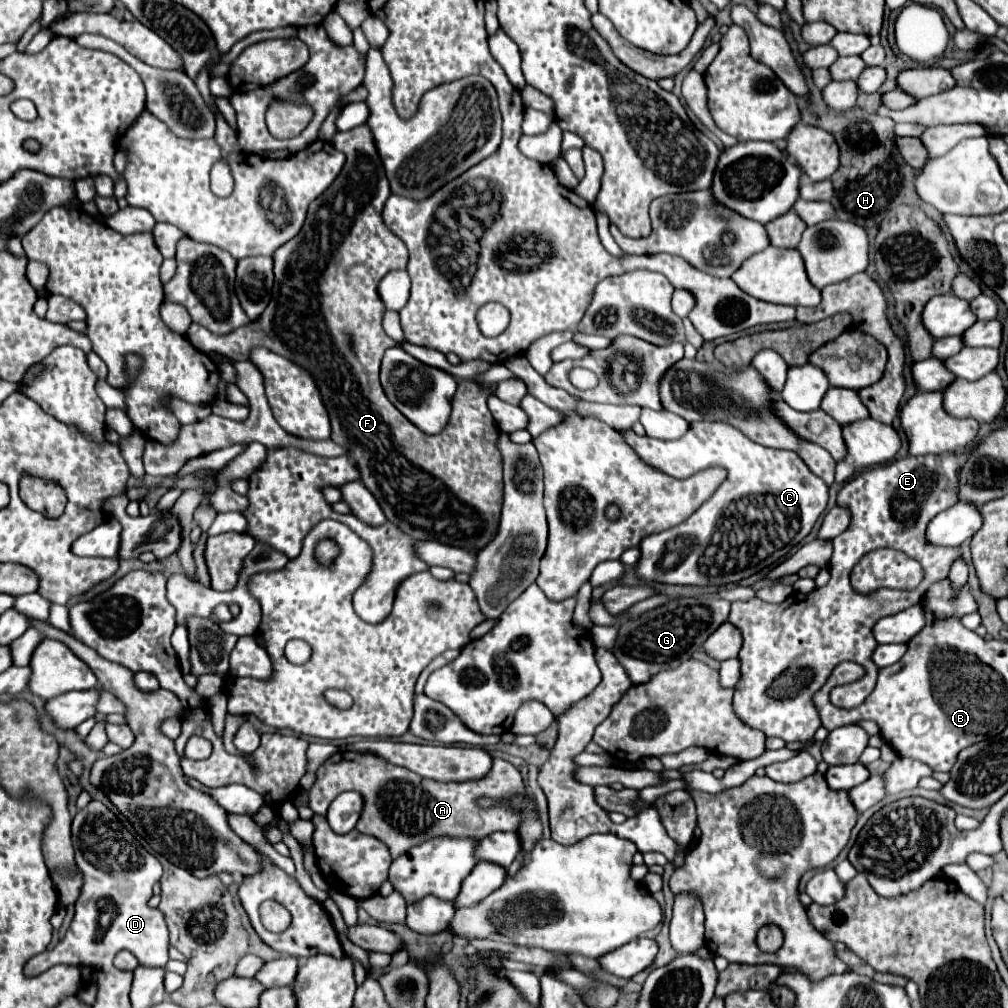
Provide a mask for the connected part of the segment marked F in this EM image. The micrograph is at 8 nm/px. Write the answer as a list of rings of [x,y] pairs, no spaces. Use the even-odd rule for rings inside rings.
[[[361,125],[347,133],[335,133],[331,145],[345,153],[347,161],[333,185],[329,185],[321,197],[311,201],[301,233],[275,251],[275,285],[267,309],[249,325],[226,335],[216,335],[193,323],[187,337],[195,349],[203,353],[214,351],[231,361],[249,359],[249,349],[261,345],[309,369],[321,387],[323,403],[331,417],[331,439],[347,447],[351,459],[361,467],[361,481],[375,495],[385,517],[417,541],[441,541],[451,547],[481,549],[497,533],[503,499],[501,453],[497,449],[499,427],[487,409],[487,397],[491,393],[489,389],[481,389],[475,381],[461,381],[451,403],[451,417],[437,435],[427,435],[417,429],[387,399],[379,383],[379,367],[385,349],[395,343],[381,327],[385,305],[377,287],[389,271],[405,269],[407,247],[387,229],[381,217],[391,189],[369,127]]]

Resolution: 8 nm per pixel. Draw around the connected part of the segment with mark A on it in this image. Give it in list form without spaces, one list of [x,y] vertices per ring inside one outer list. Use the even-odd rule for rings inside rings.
[[[339,751],[335,755],[331,755],[319,769],[317,769],[317,781],[313,785],[313,789],[309,791],[309,807],[313,809],[313,813],[325,815],[327,807],[331,805],[331,801],[343,793],[343,791],[359,791],[365,799],[363,805],[363,813],[361,819],[357,821],[357,831],[365,833],[365,835],[373,835],[377,839],[381,839],[389,851],[391,857],[397,859],[401,853],[405,853],[407,849],[431,839],[431,837],[439,837],[439,835],[449,835],[449,837],[487,837],[489,833],[495,831],[513,831],[519,829],[521,825],[521,813],[511,807],[511,799],[525,795],[525,783],[521,773],[507,761],[503,759],[495,759],[493,761],[493,769],[489,771],[489,775],[481,781],[467,781],[467,783],[439,783],[433,779],[425,779],[415,775],[413,771],[405,769],[405,767],[397,767],[377,755],[371,753],[357,753],[357,751]],[[479,797],[487,797],[497,801],[497,805],[491,807],[479,807],[477,799]]]

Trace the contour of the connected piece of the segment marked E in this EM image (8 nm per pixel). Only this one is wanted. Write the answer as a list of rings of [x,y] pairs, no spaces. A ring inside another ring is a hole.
[[[955,453],[945,455],[921,455],[921,457],[903,457],[897,461],[887,463],[885,467],[875,467],[863,471],[859,477],[845,483],[845,487],[837,495],[837,505],[847,507],[851,511],[851,525],[847,531],[843,531],[839,537],[833,539],[833,557],[829,563],[831,579],[825,587],[819,587],[811,591],[809,595],[793,593],[789,599],[785,599],[781,605],[765,603],[757,597],[749,601],[735,601],[731,605],[729,623],[735,625],[743,635],[743,647],[739,651],[739,663],[741,663],[741,677],[735,685],[735,697],[733,697],[733,709],[737,717],[753,727],[765,733],[765,737],[781,737],[783,741],[809,741],[813,739],[815,731],[821,727],[819,713],[813,705],[813,693],[817,693],[825,681],[829,679],[831,671],[841,661],[855,661],[861,663],[867,671],[863,677],[867,683],[867,695],[873,691],[873,685],[877,681],[879,667],[873,663],[873,651],[877,649],[877,641],[873,637],[873,625],[887,615],[895,615],[903,611],[905,607],[917,605],[923,597],[923,593],[933,585],[935,581],[947,579],[949,569],[957,557],[961,557],[959,549],[953,547],[933,547],[929,541],[925,541],[925,529],[929,521],[955,505],[959,501],[957,495],[957,481],[959,481],[959,469],[961,461]],[[889,547],[907,553],[909,557],[915,557],[915,561],[923,567],[923,581],[914,590],[901,590],[881,588],[873,593],[857,593],[849,583],[849,573],[853,565],[869,551]]]

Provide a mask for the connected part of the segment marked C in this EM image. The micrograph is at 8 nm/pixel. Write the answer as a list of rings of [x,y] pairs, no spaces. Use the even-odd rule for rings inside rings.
[[[699,421],[689,425],[687,433],[677,439],[677,441],[661,441],[661,439],[651,439],[651,437],[639,437],[633,433],[633,429],[625,429],[621,431],[623,439],[627,445],[631,445],[635,449],[635,453],[639,455],[639,459],[643,459],[643,463],[659,469],[665,475],[685,475],[691,477],[701,469],[707,467],[725,467],[727,469],[727,479],[723,481],[723,485],[715,491],[715,495],[701,505],[689,519],[685,519],[683,523],[661,531],[657,535],[649,535],[641,541],[641,559],[637,563],[637,575],[647,581],[647,583],[669,583],[669,585],[729,585],[729,583],[739,583],[745,577],[755,575],[757,571],[775,565],[777,561],[781,561],[783,557],[787,557],[813,529],[815,521],[819,519],[819,515],[825,511],[827,501],[829,501],[829,493],[827,493],[827,485],[823,479],[817,479],[807,465],[801,461],[799,455],[791,453],[791,451],[781,451],[781,449],[769,449],[763,447],[759,443],[753,443],[751,439],[747,439],[743,433],[739,433],[735,427],[719,421],[719,423],[709,423],[709,421]],[[729,507],[733,507],[733,543],[729,545],[729,551],[723,553],[723,567],[717,567],[717,575],[705,575],[699,571],[699,557],[703,557],[705,547],[711,543],[713,533],[717,531],[717,521],[721,517],[721,513],[725,513]],[[673,541],[691,541],[685,543],[687,551],[679,551],[679,559],[675,561],[675,565],[665,567],[663,565],[663,557],[667,555],[667,551],[671,547],[675,547]]]

